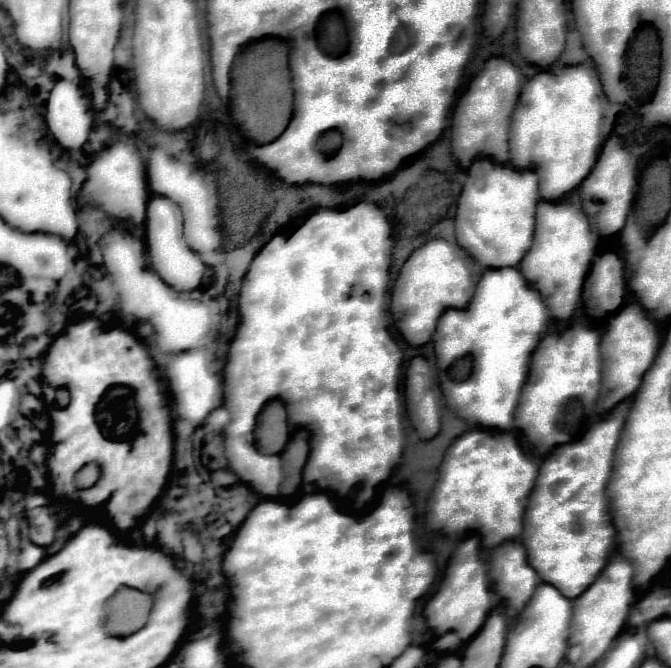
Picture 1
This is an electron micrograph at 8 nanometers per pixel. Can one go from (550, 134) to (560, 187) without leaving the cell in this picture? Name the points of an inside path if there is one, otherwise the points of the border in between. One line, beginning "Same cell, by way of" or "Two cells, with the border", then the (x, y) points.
Same cell, by way of (546, 164)

